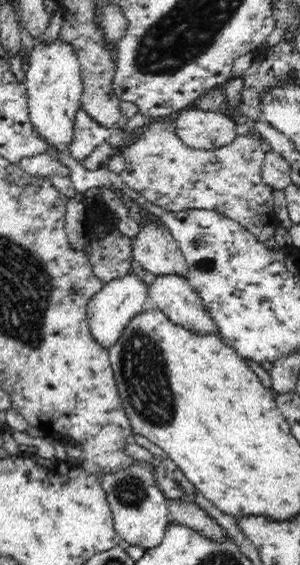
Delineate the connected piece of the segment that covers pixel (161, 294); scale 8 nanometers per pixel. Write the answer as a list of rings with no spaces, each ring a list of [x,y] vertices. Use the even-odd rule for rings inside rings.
[[[167,273],[155,276],[148,287],[148,296],[177,325],[195,333],[217,332],[215,322],[185,275]]]

